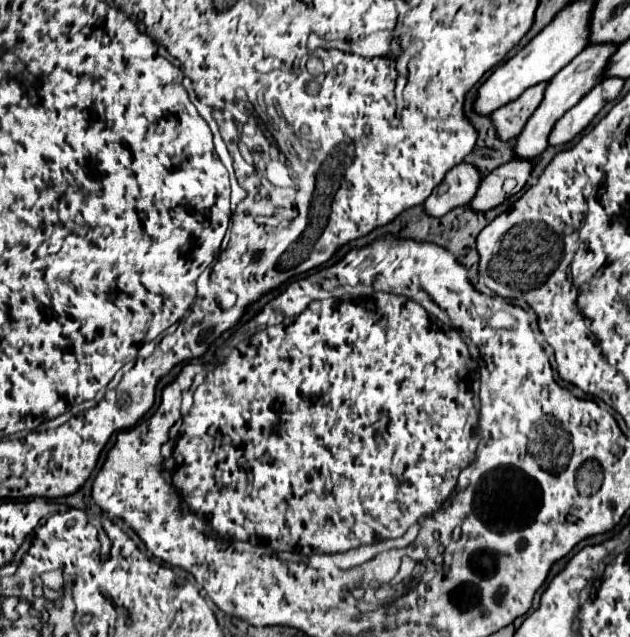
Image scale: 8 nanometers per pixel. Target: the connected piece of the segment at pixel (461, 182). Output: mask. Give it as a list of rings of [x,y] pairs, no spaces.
[[[460,163],[452,167],[442,183],[424,201],[424,209],[432,217],[442,217],[448,211],[468,205],[480,185],[480,173],[476,167]]]

